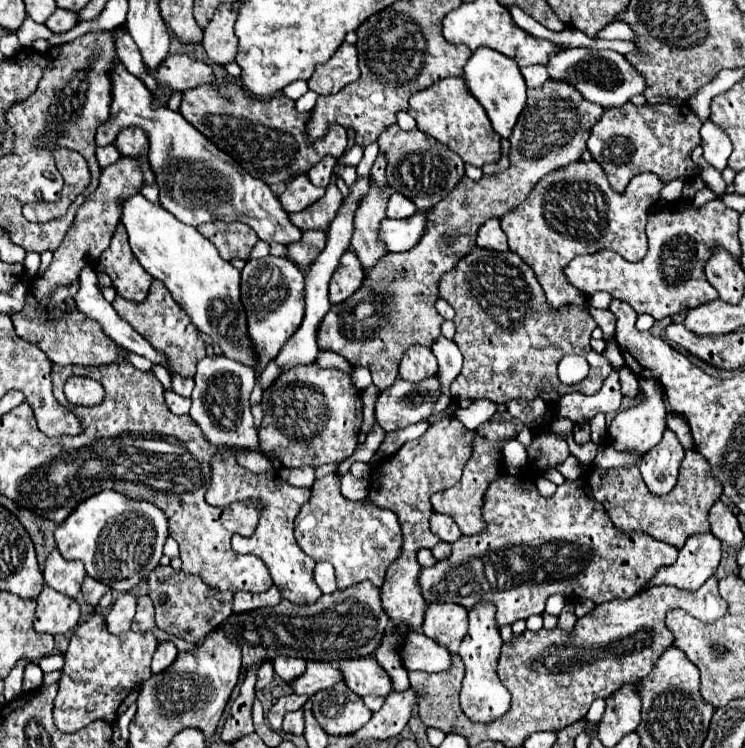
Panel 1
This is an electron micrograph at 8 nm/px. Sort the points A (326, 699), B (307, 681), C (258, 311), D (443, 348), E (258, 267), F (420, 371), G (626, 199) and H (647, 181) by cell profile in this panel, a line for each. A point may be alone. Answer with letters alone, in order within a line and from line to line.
A
B
C E
D
F
G H

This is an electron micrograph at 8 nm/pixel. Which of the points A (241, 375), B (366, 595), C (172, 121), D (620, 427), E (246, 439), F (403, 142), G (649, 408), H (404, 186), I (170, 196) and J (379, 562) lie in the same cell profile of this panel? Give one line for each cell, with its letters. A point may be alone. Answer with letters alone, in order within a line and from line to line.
A E
B
C I
D G
F H
J

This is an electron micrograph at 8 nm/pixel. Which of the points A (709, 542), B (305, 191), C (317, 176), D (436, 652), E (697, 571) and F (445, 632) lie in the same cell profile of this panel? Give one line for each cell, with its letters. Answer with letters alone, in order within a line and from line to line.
A E
B
C
D
F

